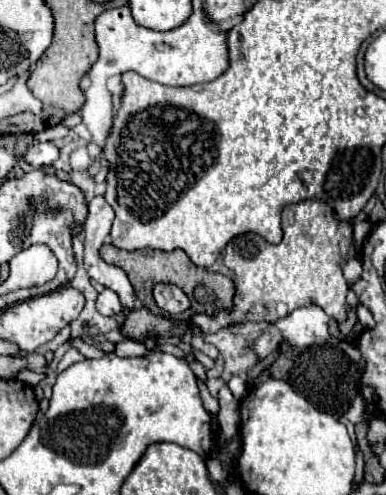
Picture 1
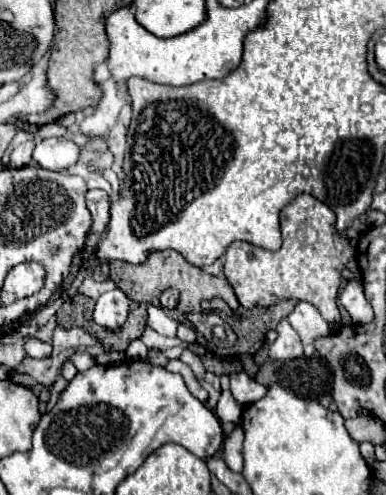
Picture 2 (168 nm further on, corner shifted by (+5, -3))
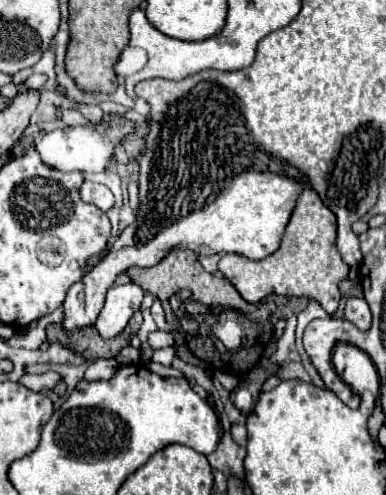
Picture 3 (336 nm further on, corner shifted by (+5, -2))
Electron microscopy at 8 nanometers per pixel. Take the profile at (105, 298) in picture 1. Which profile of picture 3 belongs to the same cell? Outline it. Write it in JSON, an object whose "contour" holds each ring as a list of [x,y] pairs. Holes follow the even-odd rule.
{"contour":[[[133,282],[109,288],[105,306],[101,308],[99,318],[95,322],[99,334],[103,338],[115,338],[117,334],[121,334],[135,310],[139,310],[143,296],[145,292]]]}

